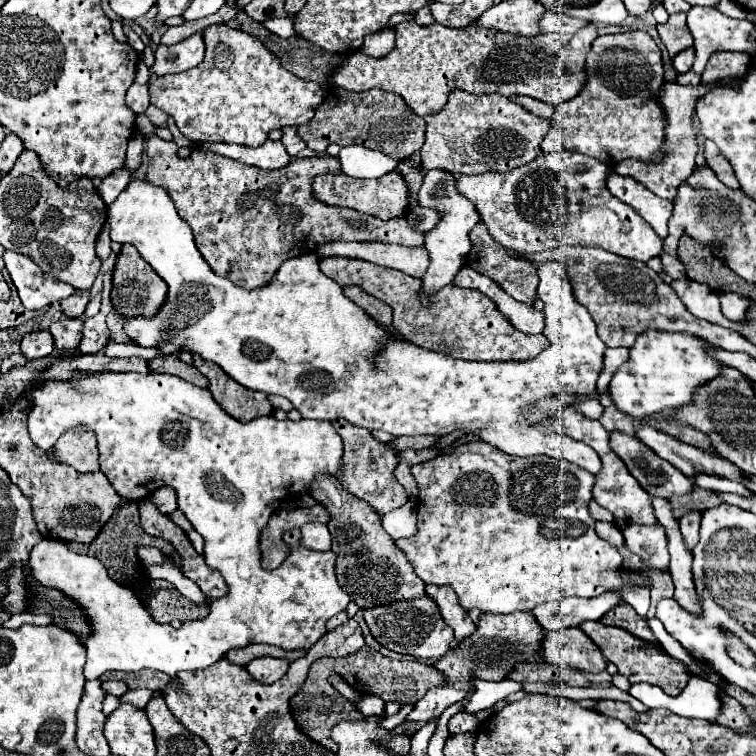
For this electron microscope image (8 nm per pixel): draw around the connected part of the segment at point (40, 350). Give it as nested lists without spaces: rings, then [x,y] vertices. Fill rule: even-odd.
[[[31,332],[25,334],[21,340],[21,352],[27,360],[35,360],[35,358],[43,358],[55,352],[55,344],[53,344],[53,336],[51,332]]]

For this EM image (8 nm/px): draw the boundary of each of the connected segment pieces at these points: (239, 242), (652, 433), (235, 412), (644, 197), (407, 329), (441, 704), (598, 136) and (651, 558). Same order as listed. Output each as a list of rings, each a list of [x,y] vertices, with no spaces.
[[[155,134],[147,140],[147,178],[149,182],[163,186],[169,196],[175,202],[175,208],[179,216],[189,224],[195,236],[195,244],[201,252],[201,256],[207,260],[211,270],[231,280],[235,286],[253,290],[269,284],[273,274],[279,270],[279,266],[295,256],[313,252],[319,244],[325,242],[391,242],[401,246],[423,246],[423,234],[415,232],[407,226],[405,218],[401,220],[377,220],[373,216],[365,216],[361,212],[355,212],[351,208],[337,208],[329,204],[321,204],[313,196],[313,176],[321,174],[341,174],[341,160],[331,156],[315,156],[315,158],[293,158],[287,166],[279,170],[263,170],[257,166],[247,166],[237,160],[213,154],[213,152],[201,152],[193,150],[187,160],[179,158],[177,144],[173,140],[161,140]]]
[[[641,426],[635,432],[635,436],[641,442],[645,442],[651,450],[655,450],[657,456],[661,456],[663,460],[671,462],[681,472],[685,472],[685,476],[689,478],[695,478],[699,474],[709,474],[709,476],[717,476],[717,478],[725,478],[741,484],[751,480],[749,476],[743,474],[741,468],[733,466],[729,460],[717,454],[711,454],[707,450],[701,450],[697,446],[691,446],[687,442],[681,442],[679,438],[659,432],[651,426]]]
[[[193,356],[193,364],[197,370],[209,378],[209,390],[215,398],[215,402],[231,414],[239,422],[249,422],[259,416],[269,416],[273,406],[269,404],[267,396],[263,392],[249,390],[241,384],[237,384],[227,372],[221,372],[217,364],[211,360],[205,360],[201,356]]]
[[[611,172],[611,176],[607,178],[607,188],[621,202],[633,206],[661,238],[667,236],[667,220],[673,210],[673,204],[669,200],[661,200],[659,196],[649,192],[641,182],[615,172]]]
[[[323,258],[319,260],[319,268],[325,276],[335,280],[341,286],[357,284],[367,294],[377,296],[393,308],[393,330],[397,330],[405,340],[435,352],[449,354],[461,360],[529,360],[543,352],[549,340],[539,334],[523,334],[513,324],[497,312],[497,304],[489,300],[483,292],[473,288],[459,288],[455,284],[445,286],[431,302],[431,306],[417,306],[417,284],[419,278],[411,278],[393,268],[369,264],[365,260],[349,260],[349,258]]]
[[[513,612],[513,614],[505,614],[505,616],[501,616],[501,614],[483,614],[483,618],[477,622],[477,630],[475,630],[467,640],[459,642],[459,644],[457,644],[457,650],[449,650],[443,658],[439,658],[439,660],[435,662],[435,668],[441,670],[441,672],[449,678],[449,684],[443,686],[443,688],[431,688],[431,690],[415,704],[413,712],[405,718],[405,722],[427,722],[427,720],[431,720],[431,718],[441,716],[441,712],[443,712],[445,708],[449,708],[451,704],[463,700],[465,694],[473,688],[473,684],[471,684],[471,672],[473,672],[477,678],[481,678],[481,680],[495,680],[495,682],[499,682],[499,680],[503,680],[519,662],[539,662],[537,650],[539,650],[539,642],[541,642],[541,640],[543,640],[543,632],[541,632],[541,628],[539,628],[539,624],[535,622],[535,618],[533,618],[531,612]]]
[[[625,32],[625,34],[609,34],[609,36],[599,36],[585,60],[585,72],[587,72],[587,82],[583,84],[581,92],[557,106],[555,116],[553,116],[553,128],[541,142],[543,152],[561,152],[561,150],[571,150],[571,152],[581,152],[587,156],[597,158],[599,162],[607,166],[615,166],[621,160],[635,158],[641,162],[651,162],[657,164],[661,156],[665,156],[665,108],[659,102],[659,90],[665,84],[665,70],[661,62],[661,50],[655,44],[655,40],[647,32]]]
[[[629,524],[623,530],[627,548],[637,554],[643,562],[647,562],[653,568],[661,568],[669,572],[669,552],[667,552],[667,538],[661,524],[657,526],[639,526]]]

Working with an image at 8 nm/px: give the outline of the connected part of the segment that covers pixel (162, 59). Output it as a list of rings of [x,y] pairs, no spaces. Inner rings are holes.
[[[193,34],[173,46],[157,46],[155,64],[149,68],[155,76],[183,72],[201,64],[205,44],[201,34]]]

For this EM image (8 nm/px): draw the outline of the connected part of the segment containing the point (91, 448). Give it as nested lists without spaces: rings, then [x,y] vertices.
[[[69,430],[65,432],[55,448],[53,456],[57,462],[65,462],[81,472],[97,472],[99,470],[99,452],[97,440],[91,430]]]

